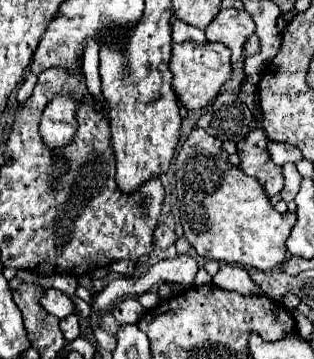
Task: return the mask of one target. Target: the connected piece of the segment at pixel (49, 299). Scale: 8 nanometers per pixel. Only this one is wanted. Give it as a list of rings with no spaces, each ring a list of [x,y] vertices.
[[[45,289],[45,291],[43,291],[43,295],[41,295],[41,307],[43,307],[47,313],[55,315],[57,319],[65,319],[67,315],[73,313],[73,303],[71,303],[71,299],[69,299],[65,293],[57,291],[57,289]]]

